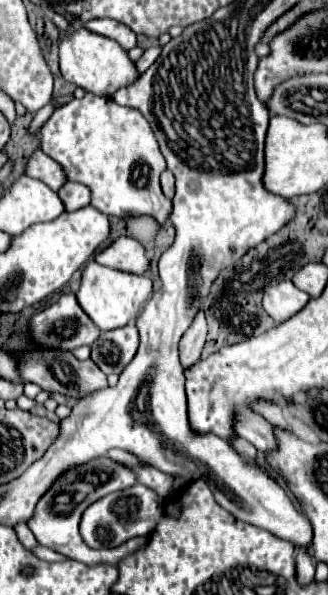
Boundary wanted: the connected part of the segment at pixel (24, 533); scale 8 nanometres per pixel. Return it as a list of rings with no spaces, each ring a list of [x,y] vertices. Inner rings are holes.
[[[19,524],[19,532],[17,532],[17,538],[21,540],[21,544],[31,550],[33,546],[37,546],[37,540],[33,538],[33,532],[27,528],[27,524]]]

